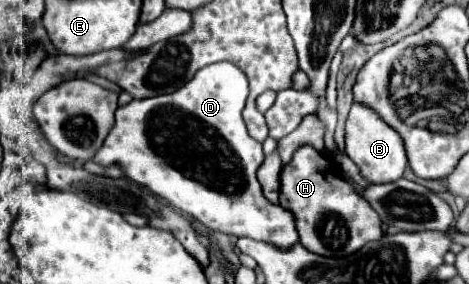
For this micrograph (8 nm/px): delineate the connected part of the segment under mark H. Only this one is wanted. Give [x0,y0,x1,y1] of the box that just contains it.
[279,145,383,257]

